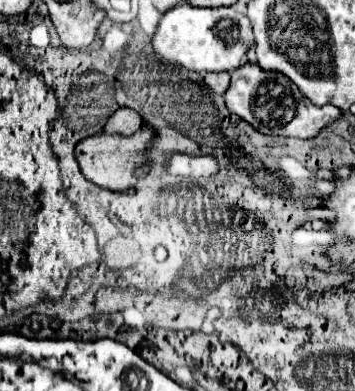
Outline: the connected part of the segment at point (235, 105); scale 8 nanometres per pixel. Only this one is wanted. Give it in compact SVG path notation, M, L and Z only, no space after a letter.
M245 63L239 69L233 69L231 85L223 97L231 113L239 115L265 135L309 139L339 117L337 107L313 105L311 101L307 101L307 97L301 95L295 85L291 85L291 81L287 81L287 77L283 77L283 73L263 73L257 63Z

